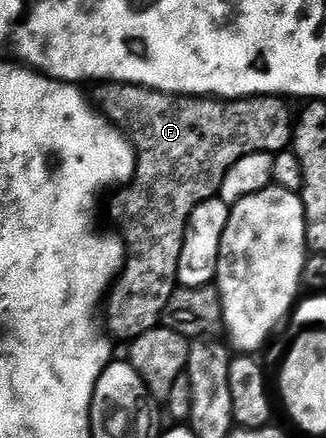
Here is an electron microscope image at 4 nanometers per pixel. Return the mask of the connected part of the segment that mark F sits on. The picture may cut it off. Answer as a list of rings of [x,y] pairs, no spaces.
[[[101,82],[96,85],[97,88],[91,92],[91,100],[99,109],[101,115],[105,116],[112,122],[115,127],[121,129],[128,136],[129,141],[133,143],[133,149],[137,151],[137,169],[132,180],[128,184],[116,189],[113,201],[109,204],[109,216],[113,219],[116,231],[125,242],[127,249],[127,259],[125,261],[125,269],[121,271],[121,275],[113,281],[113,287],[107,293],[107,299],[103,304],[103,324],[107,329],[108,335],[114,341],[131,342],[135,338],[139,338],[139,334],[147,334],[147,330],[155,330],[162,327],[165,320],[165,312],[169,308],[169,303],[174,294],[177,293],[179,287],[177,275],[179,274],[179,262],[183,254],[183,246],[185,245],[185,230],[189,226],[191,214],[204,202],[204,200],[214,199],[220,193],[223,182],[227,178],[227,174],[240,160],[247,154],[255,154],[256,152],[284,152],[292,145],[293,134],[295,131],[295,112],[289,109],[288,99],[280,96],[243,96],[240,100],[223,100],[216,96],[177,96],[173,92],[160,92],[154,88],[144,88],[141,84],[118,84],[116,82]]]

